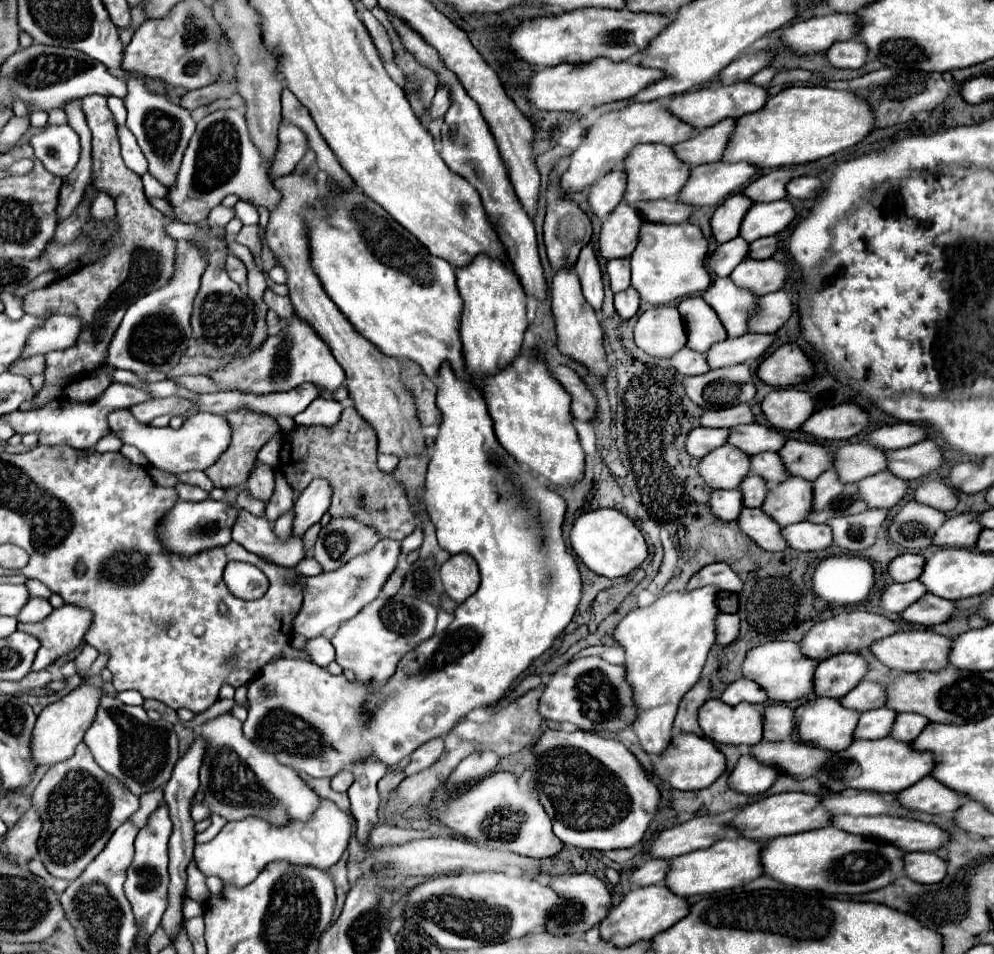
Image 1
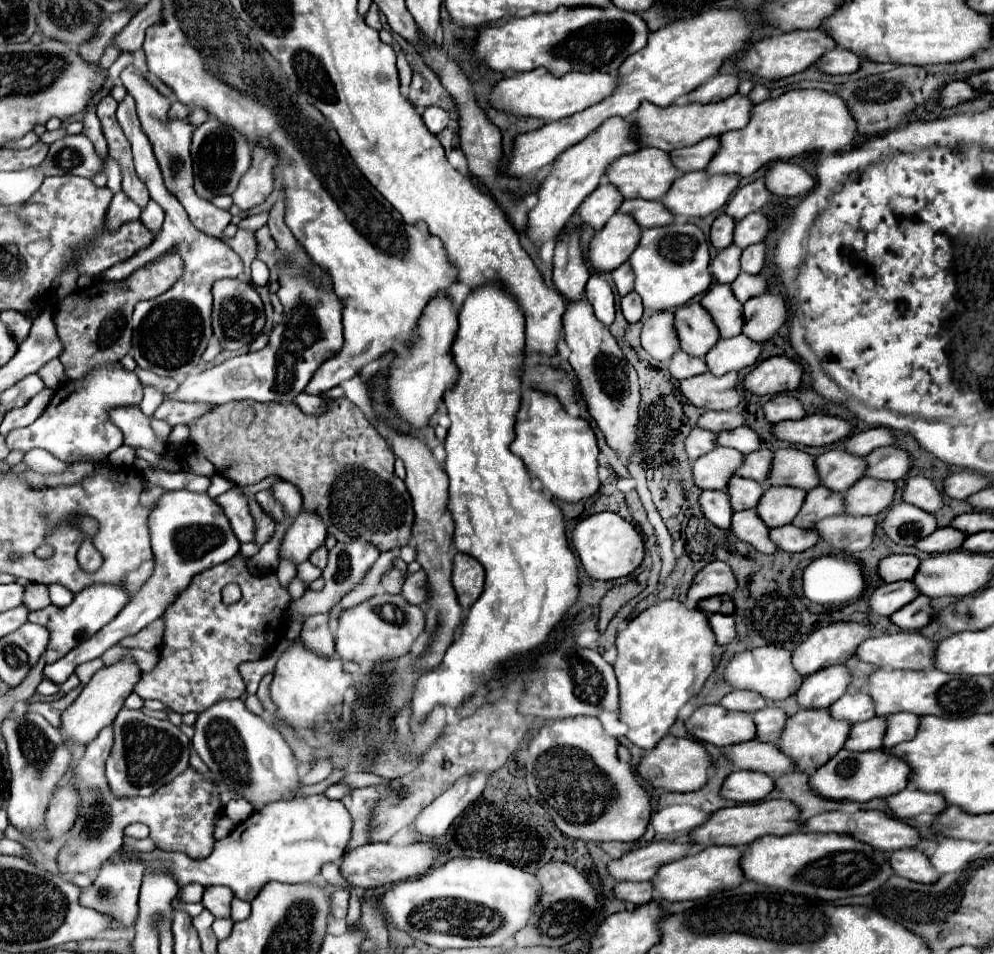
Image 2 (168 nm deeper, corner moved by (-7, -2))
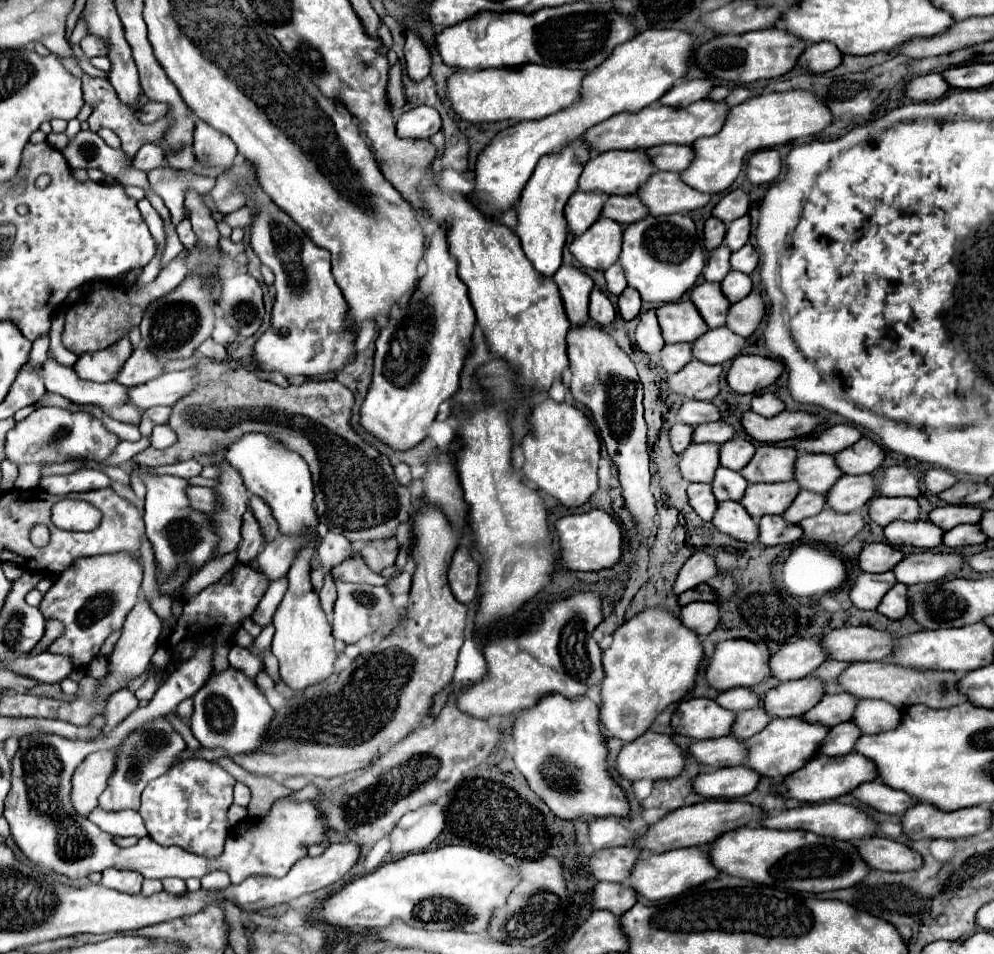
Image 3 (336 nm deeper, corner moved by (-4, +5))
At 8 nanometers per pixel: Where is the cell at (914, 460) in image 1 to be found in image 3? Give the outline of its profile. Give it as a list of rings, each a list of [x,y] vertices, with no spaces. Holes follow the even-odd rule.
[[[862,438],[856,442],[856,446],[836,454],[836,462],[840,468],[844,468],[846,474],[872,474],[882,468],[884,458],[884,448],[870,438]]]

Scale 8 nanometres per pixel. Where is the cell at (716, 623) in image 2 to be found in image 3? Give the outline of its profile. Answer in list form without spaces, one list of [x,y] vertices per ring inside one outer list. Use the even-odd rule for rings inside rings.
[[[692,602],[688,606],[682,606],[680,618],[684,626],[692,628],[700,636],[706,636],[718,626],[720,610],[716,604],[710,604],[710,602]]]

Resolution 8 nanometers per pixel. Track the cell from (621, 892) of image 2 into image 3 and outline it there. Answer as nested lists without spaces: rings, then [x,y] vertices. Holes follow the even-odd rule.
[[[598,882],[594,888],[592,896],[594,910],[610,910],[616,916],[622,916],[634,904],[636,904],[636,892],[628,884]]]

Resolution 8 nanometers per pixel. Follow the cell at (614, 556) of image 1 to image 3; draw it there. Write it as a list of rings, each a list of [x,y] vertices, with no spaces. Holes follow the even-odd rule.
[[[590,510],[584,514],[570,514],[556,520],[556,534],[562,548],[562,560],[570,570],[598,572],[612,568],[622,558],[622,528],[604,510]]]

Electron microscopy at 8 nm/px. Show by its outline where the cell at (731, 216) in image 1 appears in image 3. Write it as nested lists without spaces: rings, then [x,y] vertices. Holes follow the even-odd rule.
[[[708,218],[706,220],[706,226],[704,226],[704,244],[708,250],[714,250],[718,248],[722,242],[724,242],[724,236],[726,236],[726,224],[718,218]]]

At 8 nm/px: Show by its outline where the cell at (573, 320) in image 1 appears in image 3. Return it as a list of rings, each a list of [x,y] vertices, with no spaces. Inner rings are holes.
[[[588,320],[586,324],[574,324],[566,336],[566,342],[572,372],[572,396],[592,412],[592,418],[606,444],[606,450],[618,468],[626,508],[640,526],[642,536],[652,538],[656,530],[656,506],[654,496],[648,490],[650,458],[646,448],[646,422],[642,418],[642,382],[638,378],[636,366],[622,352],[616,340],[610,334],[606,334],[594,320]]]

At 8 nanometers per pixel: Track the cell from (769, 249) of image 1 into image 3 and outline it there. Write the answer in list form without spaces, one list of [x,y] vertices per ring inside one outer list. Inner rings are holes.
[[[748,242],[748,244],[744,244],[740,250],[732,252],[730,264],[732,264],[732,270],[750,274],[750,272],[758,266],[758,252],[756,252],[754,246]]]

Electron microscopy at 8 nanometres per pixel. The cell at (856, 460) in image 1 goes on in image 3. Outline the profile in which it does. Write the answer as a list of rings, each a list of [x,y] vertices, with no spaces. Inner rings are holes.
[[[806,452],[796,460],[796,480],[802,488],[826,494],[844,472],[838,468],[832,454]]]

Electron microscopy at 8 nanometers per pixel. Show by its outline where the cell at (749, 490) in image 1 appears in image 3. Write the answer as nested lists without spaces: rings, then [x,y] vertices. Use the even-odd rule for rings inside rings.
[[[720,466],[716,470],[712,488],[714,488],[714,496],[716,496],[718,502],[742,500],[744,492],[748,488],[748,480],[740,472],[734,472],[734,470],[728,470],[728,468]]]

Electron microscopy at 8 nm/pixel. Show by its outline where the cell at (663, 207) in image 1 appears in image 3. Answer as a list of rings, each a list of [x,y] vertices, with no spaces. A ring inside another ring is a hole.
[[[626,194],[626,196],[610,196],[604,204],[602,216],[616,220],[622,226],[628,226],[636,220],[642,220],[644,216],[648,216],[648,208],[642,204],[642,200],[638,200],[638,194]]]

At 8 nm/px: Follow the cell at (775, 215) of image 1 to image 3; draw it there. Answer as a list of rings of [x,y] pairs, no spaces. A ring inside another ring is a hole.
[[[742,216],[732,224],[728,224],[724,244],[734,252],[734,250],[740,250],[748,242],[748,238],[750,238],[750,218]]]

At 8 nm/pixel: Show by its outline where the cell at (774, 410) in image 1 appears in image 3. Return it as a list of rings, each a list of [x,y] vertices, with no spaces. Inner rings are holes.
[[[764,392],[764,394],[756,394],[752,398],[752,412],[760,414],[760,416],[776,416],[784,410],[784,402],[772,394],[772,392]]]

